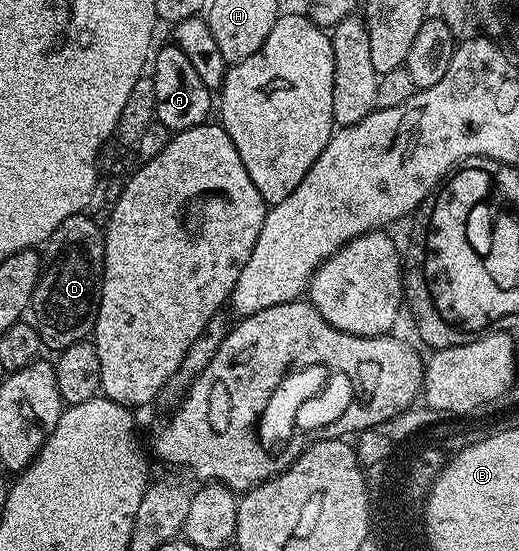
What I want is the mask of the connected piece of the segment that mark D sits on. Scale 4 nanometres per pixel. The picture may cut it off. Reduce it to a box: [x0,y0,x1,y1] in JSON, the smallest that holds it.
[29,213,105,353]

